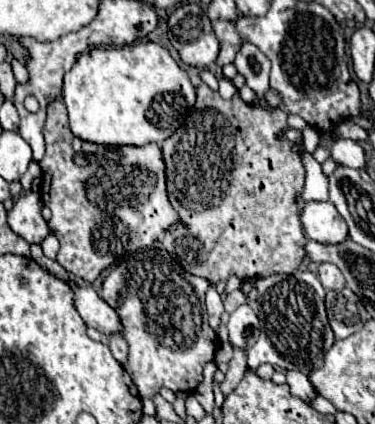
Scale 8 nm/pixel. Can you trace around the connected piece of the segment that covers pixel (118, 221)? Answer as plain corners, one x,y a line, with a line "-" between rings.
60,99
48,105
48,121
44,127
46,139
46,155
40,161
42,167
42,201
52,211
48,219
50,231
60,241
60,251
56,261
76,279
92,283
100,277
100,273
114,265
122,255
132,253
142,247
150,247
160,233
164,233
170,225
178,221
178,213
172,209
166,195
166,179
164,179
164,159
162,151
156,143
144,147
110,147
82,141
72,135
68,127
66,107

